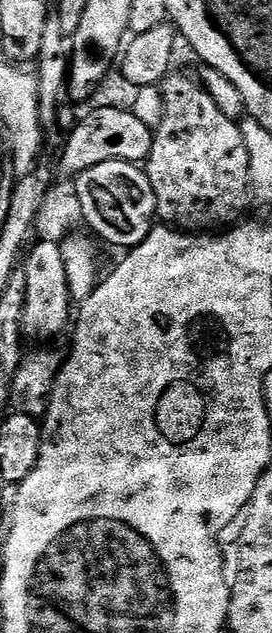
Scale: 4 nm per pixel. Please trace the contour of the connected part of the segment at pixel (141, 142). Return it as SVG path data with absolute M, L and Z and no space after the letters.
M100 106L92 110L72 131L64 142L64 151L60 154L60 166L69 176L75 176L94 168L98 164L107 162L134 162L137 164L147 163L152 151L152 136L154 130L147 122L143 122L132 113L131 109L120 106Z

